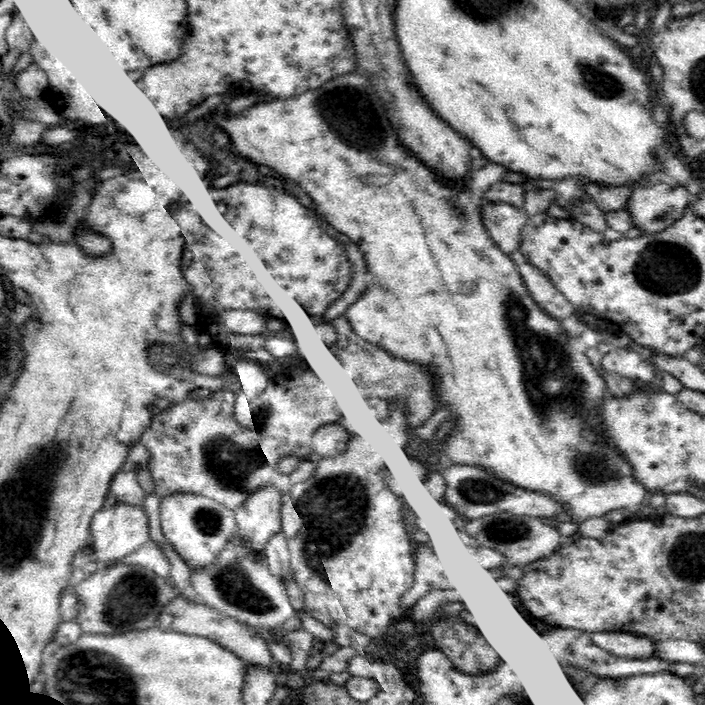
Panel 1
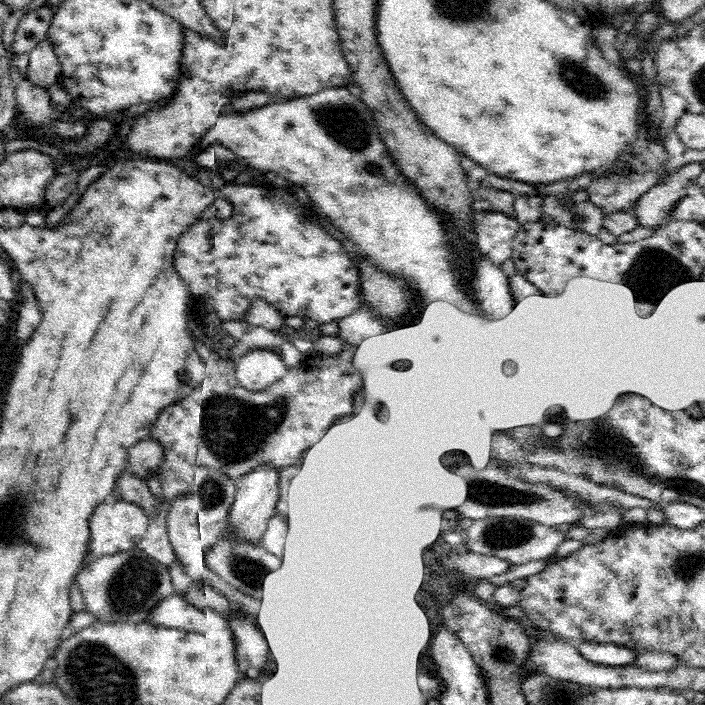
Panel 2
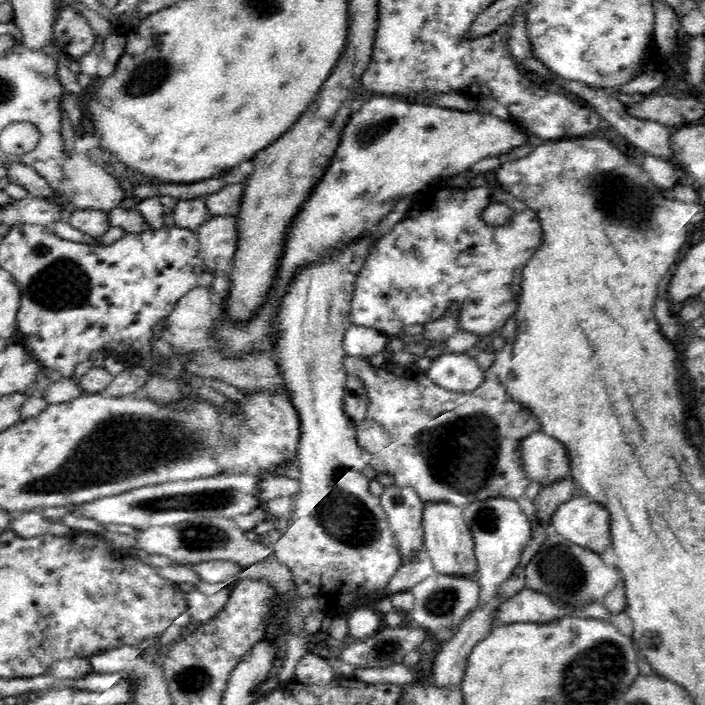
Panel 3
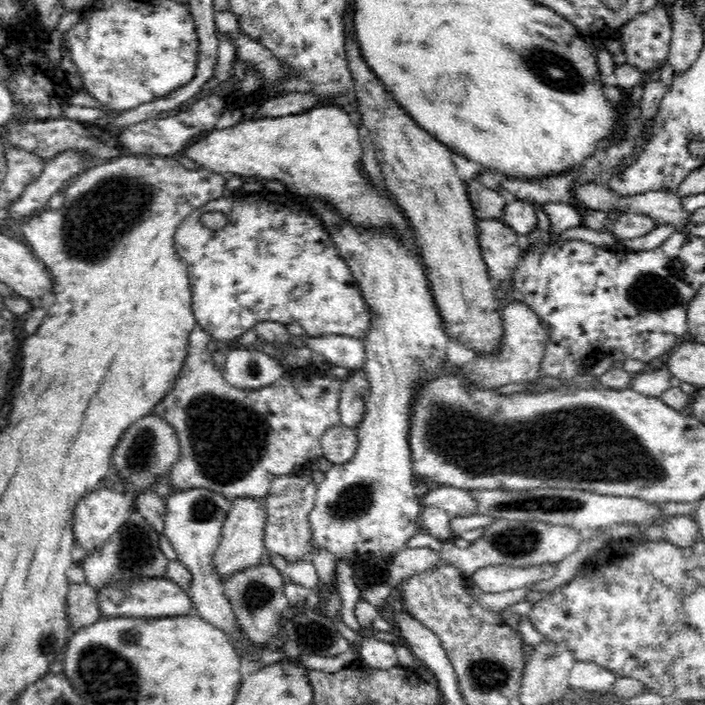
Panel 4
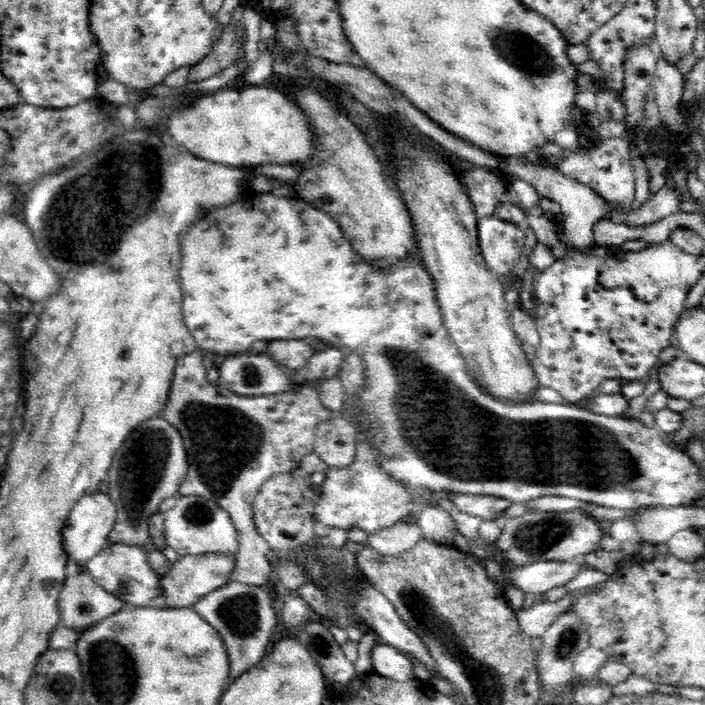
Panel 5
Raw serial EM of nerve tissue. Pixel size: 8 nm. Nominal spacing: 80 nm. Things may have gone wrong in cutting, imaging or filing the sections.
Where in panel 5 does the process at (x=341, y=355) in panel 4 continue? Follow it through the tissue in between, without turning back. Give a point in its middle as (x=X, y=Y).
(x=325, y=365)

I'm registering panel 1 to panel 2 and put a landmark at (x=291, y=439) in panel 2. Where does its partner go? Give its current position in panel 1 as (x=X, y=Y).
(x=271, y=449)

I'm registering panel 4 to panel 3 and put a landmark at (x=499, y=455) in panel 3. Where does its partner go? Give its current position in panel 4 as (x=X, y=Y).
(x=188, y=439)

